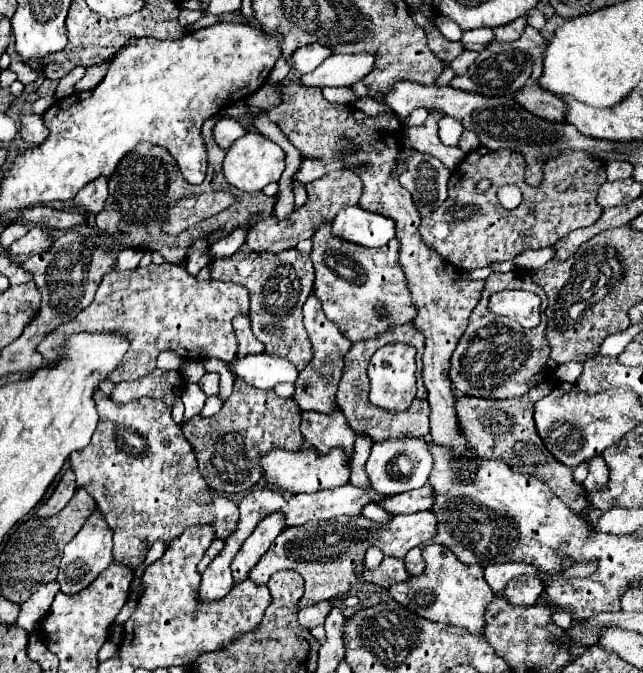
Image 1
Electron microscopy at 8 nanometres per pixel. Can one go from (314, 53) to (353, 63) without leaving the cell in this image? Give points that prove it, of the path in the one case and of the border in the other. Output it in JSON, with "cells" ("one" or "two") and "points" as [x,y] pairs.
{"cells":"two","points":[[302,73],[312,72],[313,70],[315,70],[315,68],[317,68],[317,66],[320,66],[323,63],[323,60],[326,60],[332,53]]}

